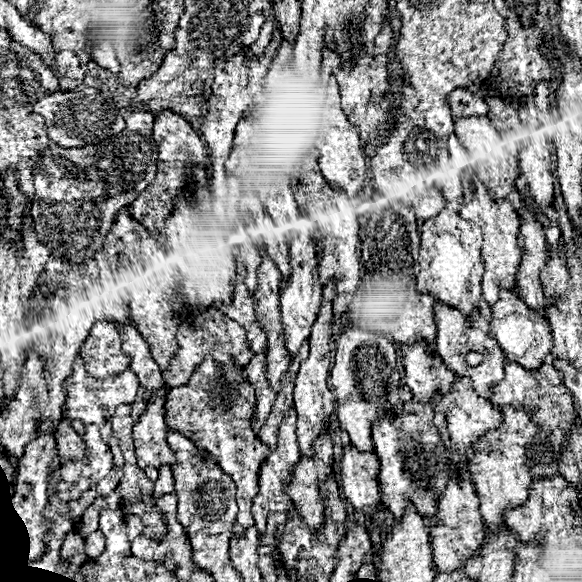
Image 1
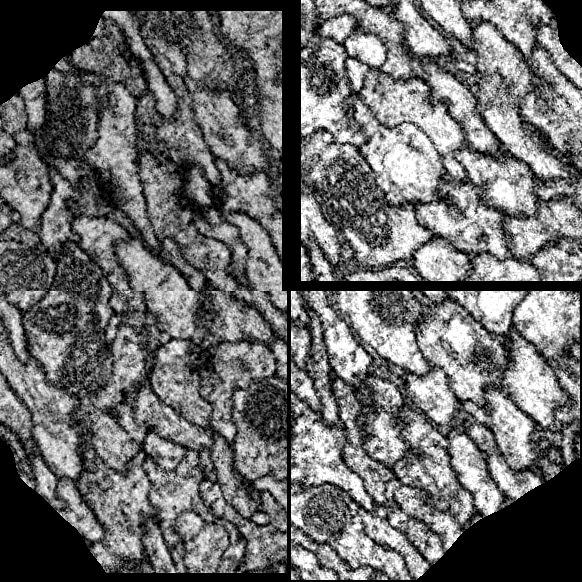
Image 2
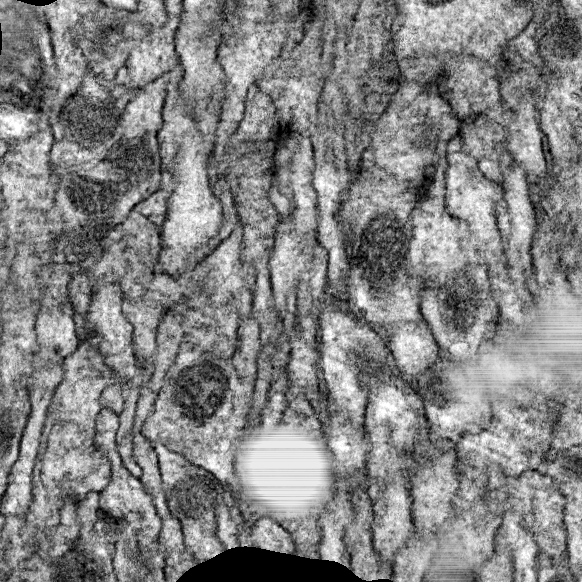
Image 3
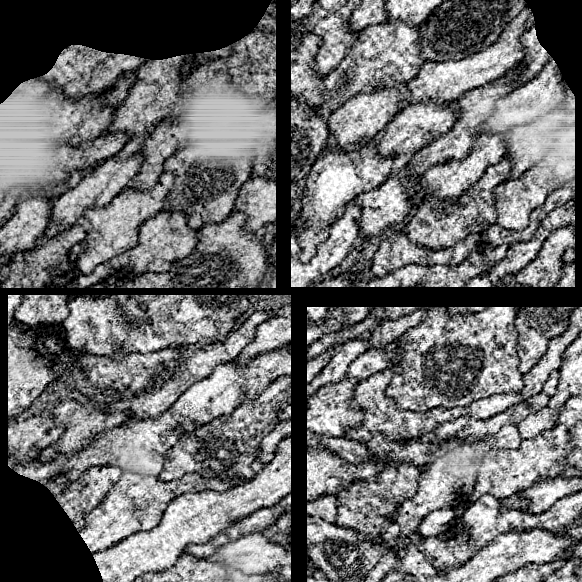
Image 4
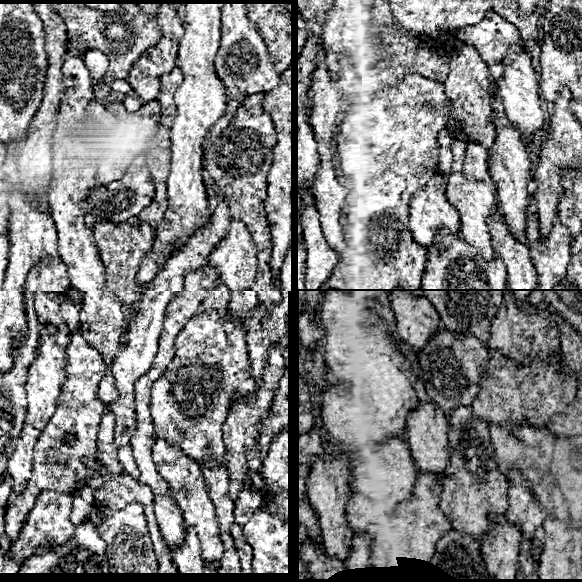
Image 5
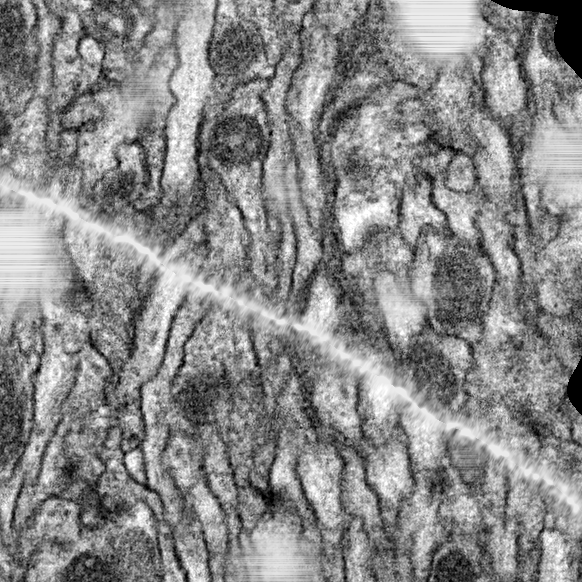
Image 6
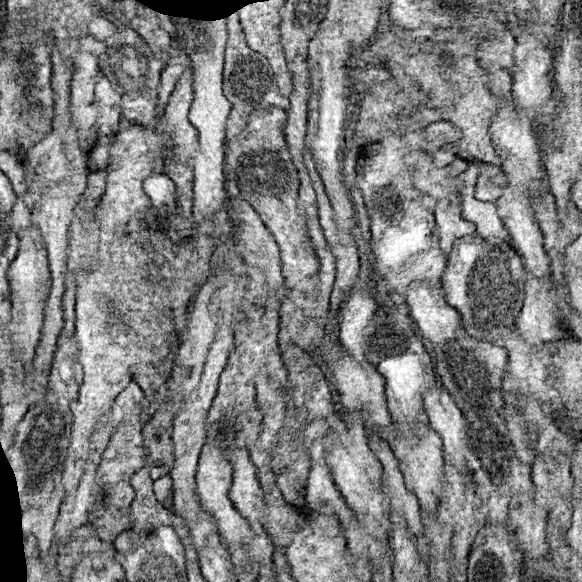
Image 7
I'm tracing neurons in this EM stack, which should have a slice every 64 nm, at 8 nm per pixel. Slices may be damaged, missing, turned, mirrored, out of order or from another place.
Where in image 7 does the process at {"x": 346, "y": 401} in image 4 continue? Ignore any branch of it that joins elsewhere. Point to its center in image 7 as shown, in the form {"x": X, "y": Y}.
{"x": 256, "y": 247}

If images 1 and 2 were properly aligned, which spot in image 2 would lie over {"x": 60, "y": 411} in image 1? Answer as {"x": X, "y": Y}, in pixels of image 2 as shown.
{"x": 161, "y": 519}

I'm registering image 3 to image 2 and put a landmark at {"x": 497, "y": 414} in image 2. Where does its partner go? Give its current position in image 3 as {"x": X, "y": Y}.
{"x": 391, "y": 513}

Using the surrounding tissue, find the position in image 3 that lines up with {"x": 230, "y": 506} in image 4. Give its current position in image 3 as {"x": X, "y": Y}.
{"x": 192, "y": 129}

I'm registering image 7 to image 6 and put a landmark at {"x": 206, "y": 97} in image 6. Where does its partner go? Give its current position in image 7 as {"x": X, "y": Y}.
{"x": 226, "y": 128}

